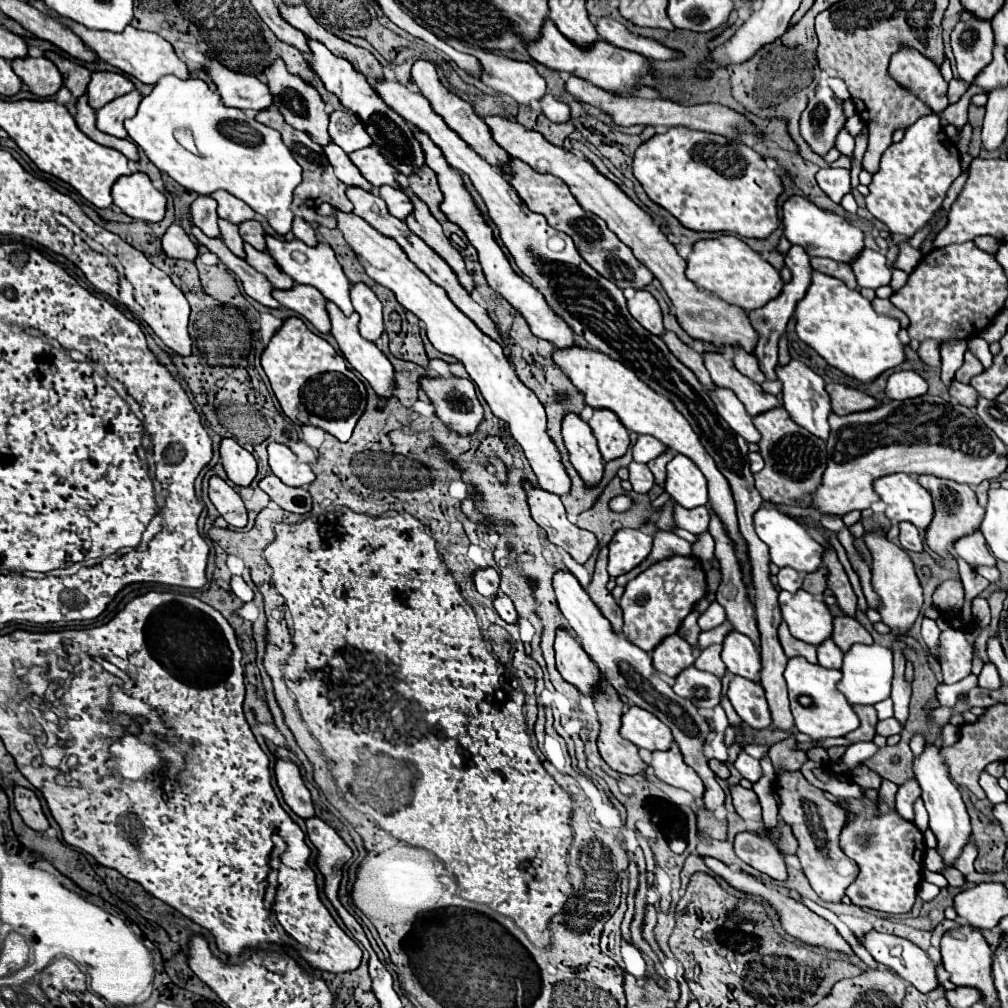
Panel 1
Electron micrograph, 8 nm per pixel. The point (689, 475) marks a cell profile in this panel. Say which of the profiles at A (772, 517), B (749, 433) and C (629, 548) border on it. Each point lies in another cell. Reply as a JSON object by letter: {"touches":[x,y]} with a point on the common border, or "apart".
{"A":"apart","B":"apart","C":"apart"}

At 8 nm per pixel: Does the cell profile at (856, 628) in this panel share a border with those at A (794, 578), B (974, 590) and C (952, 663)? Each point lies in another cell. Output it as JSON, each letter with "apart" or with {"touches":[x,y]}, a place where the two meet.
{"A":"apart","B":"apart","C":"apart"}

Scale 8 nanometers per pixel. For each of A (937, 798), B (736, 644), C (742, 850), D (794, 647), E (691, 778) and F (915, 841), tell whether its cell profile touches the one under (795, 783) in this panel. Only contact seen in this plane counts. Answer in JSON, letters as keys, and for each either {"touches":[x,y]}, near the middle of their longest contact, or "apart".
{"A":"apart","B":"apart","C":{"touches":[790,828]},"D":"apart","E":"apart","F":{"touches":[848,856]}}

